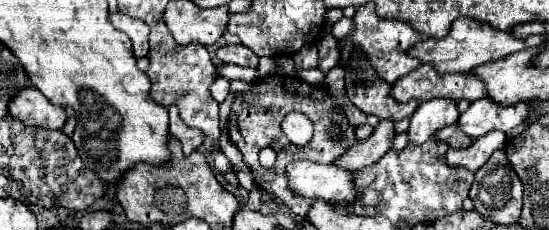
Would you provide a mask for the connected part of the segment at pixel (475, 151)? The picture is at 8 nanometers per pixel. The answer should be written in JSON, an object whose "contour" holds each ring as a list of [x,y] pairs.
{"contour":[[[489,131],[489,135],[483,135],[481,139],[475,139],[469,147],[463,149],[449,149],[445,159],[449,165],[463,165],[469,171],[477,171],[479,167],[485,165],[485,161],[491,157],[491,153],[505,143],[505,133],[503,131]]]}

